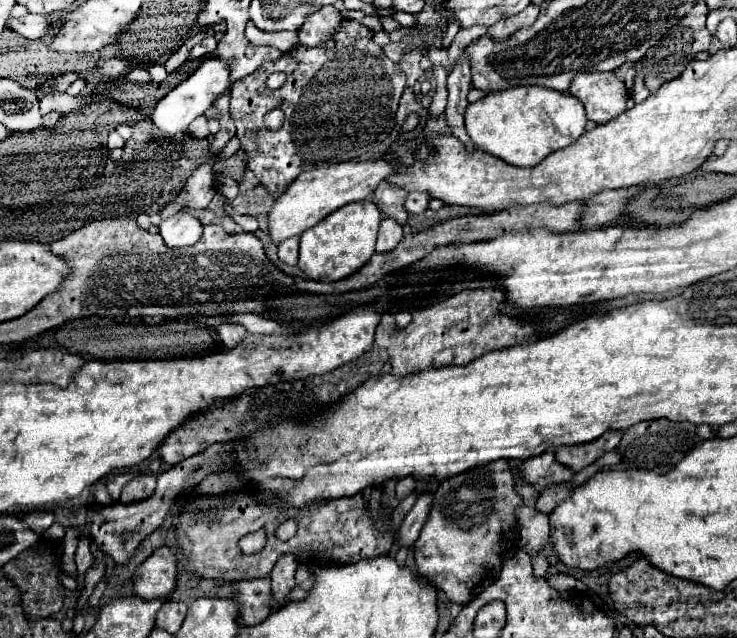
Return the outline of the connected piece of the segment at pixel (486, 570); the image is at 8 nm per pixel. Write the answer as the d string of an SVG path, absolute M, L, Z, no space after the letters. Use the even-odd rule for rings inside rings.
M495 460L441 482L433 494L427 522L413 544L419 576L433 582L457 604L473 600L499 576L503 556L509 554L509 548L501 548L501 536L513 526L515 508L521 504L507 460Z

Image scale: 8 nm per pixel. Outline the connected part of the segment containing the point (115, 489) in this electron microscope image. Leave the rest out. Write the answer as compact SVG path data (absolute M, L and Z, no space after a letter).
M119 472L119 474L109 474L107 478L105 478L105 482L107 482L107 490L109 490L109 496L111 496L111 500L119 500L119 494L121 494L121 488L133 478L135 474L131 472L131 474L123 474L123 472Z

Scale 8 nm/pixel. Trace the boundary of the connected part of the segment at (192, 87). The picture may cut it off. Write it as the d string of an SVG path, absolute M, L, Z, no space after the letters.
M209 56L185 82L181 82L177 88L173 88L165 98L161 98L157 102L155 112L151 114L153 124L167 132L167 134L177 134L177 132L185 132L187 126L201 114L205 114L207 108L213 106L213 102L227 90L229 84L229 66L223 66L223 60L219 56Z

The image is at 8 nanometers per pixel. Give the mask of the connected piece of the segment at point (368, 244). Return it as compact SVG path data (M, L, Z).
M371 200L351 202L323 218L317 226L301 234L299 268L315 282L337 282L351 276L375 254L375 238L381 222L381 212Z

